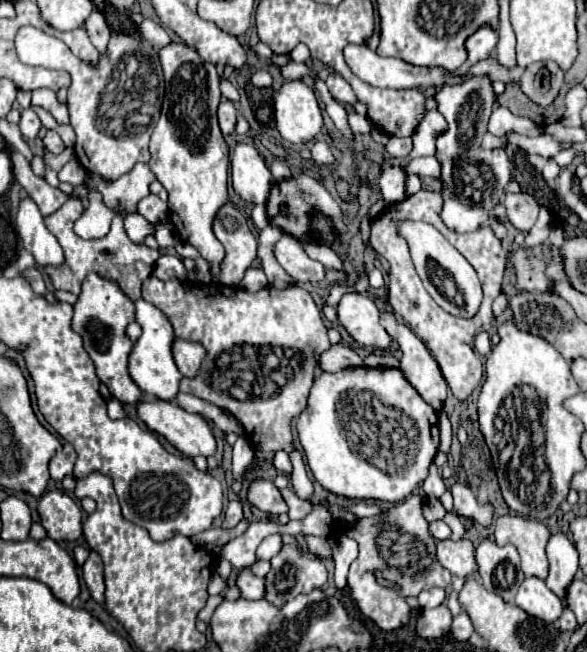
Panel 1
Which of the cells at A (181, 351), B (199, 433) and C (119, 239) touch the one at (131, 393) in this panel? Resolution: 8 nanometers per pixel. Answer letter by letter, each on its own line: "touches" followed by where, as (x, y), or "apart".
A: apart
B: touches (138, 401)
C: touches (109, 279)

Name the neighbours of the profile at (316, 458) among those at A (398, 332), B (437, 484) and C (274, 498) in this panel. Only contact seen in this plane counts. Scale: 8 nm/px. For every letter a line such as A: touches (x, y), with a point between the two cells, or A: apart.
A: touches (416, 390)
B: touches (428, 474)
C: apart

